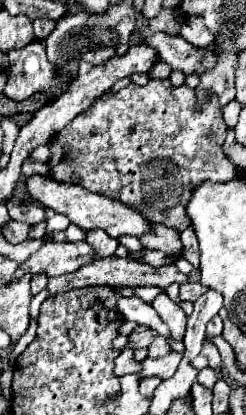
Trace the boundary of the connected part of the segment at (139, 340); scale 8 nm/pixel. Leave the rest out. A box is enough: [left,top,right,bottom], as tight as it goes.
[126,326,154,350]

